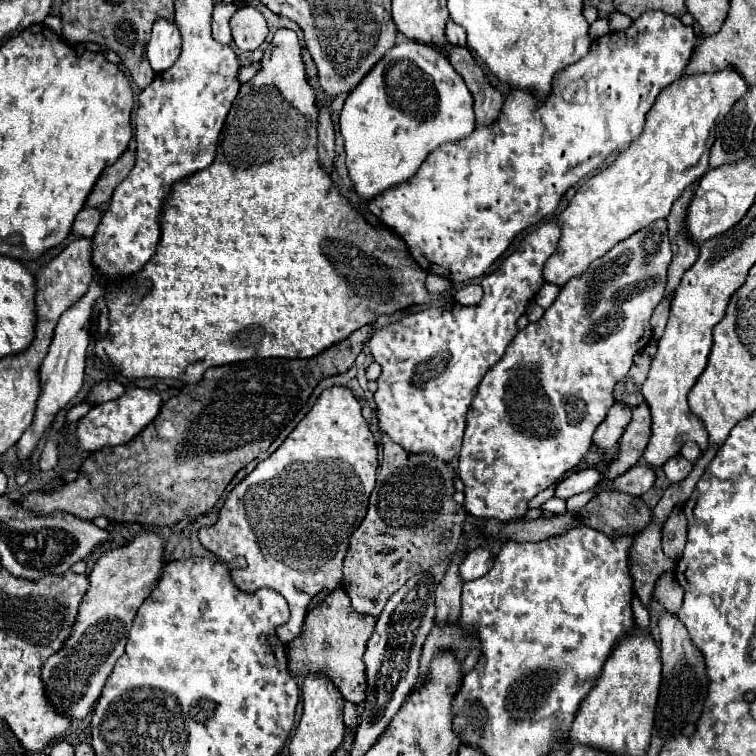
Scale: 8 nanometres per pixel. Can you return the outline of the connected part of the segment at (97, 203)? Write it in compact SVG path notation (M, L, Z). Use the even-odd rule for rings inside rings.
M125 151L125 153L119 157L117 163L105 167L103 173L101 173L101 177L97 179L93 191L89 193L85 205L97 209L97 207L101 207L105 201L109 201L111 195L113 195L113 191L115 191L115 187L127 177L127 173L131 171L133 165L135 165L135 153L133 153L133 151Z

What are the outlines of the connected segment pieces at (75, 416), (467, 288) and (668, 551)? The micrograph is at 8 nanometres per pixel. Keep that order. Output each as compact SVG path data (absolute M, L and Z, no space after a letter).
M86 402L72 405L66 415L67 423L71 424L77 422L81 417L89 412L89 409L91 409L91 406Z
M463 285L457 293L455 293L455 299L461 303L461 305L477 305L483 297L483 289L481 285Z
M673 509L663 525L663 551L669 559L679 561L687 543L687 517L681 509Z

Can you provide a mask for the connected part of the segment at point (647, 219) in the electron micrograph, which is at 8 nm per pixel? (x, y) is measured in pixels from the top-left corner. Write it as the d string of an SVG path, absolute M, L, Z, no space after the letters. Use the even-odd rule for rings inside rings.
M725 67L713 73L695 73L695 75L683 75L681 79L673 81L669 87L665 87L651 111L647 113L645 127L639 139L635 139L625 151L619 153L615 163L607 167L605 171L597 173L595 177L587 179L567 209L557 217L557 223L561 227L561 239L557 253L553 253L547 259L547 265L543 267L545 281L557 283L563 287L571 277L577 277L585 273L587 265L591 265L595 259L603 257L613 245L627 239L629 235L637 233L639 229L651 225L657 219L665 219L671 211L671 205L681 197L681 193L701 179L711 167L709 167L709 137L711 129L715 127L715 121L725 117L729 109L733 109L735 101L741 99L749 91L749 85L745 79L733 69Z

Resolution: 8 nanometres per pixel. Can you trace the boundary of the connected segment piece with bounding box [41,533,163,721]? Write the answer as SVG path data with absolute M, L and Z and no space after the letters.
M155 533L137 535L129 545L107 551L99 557L93 571L89 573L89 589L85 593L85 599L79 605L79 613L77 613L77 621L73 625L73 633L67 637L63 649L53 653L45 661L45 665L41 667L41 681L45 685L45 695L47 695L49 705L55 711L59 711L61 715L67 715L71 721L83 721L91 713L91 709L95 707L95 703L101 695L101 689L103 689L109 673L113 671L115 661L125 651L131 621L133 621L139 605L149 597L151 589L159 581L161 567L163 567L163 539Z

